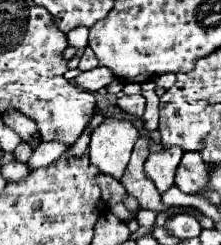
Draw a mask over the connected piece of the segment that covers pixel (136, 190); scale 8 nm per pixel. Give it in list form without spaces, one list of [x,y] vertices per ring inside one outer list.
[[[140,136],[120,182],[126,188],[126,192],[140,202],[140,208],[162,212],[162,210],[166,210],[166,206],[162,206],[162,202],[160,202],[160,192],[144,176],[144,170],[142,170],[142,164],[148,158],[148,154],[150,154],[148,152],[148,136]]]

